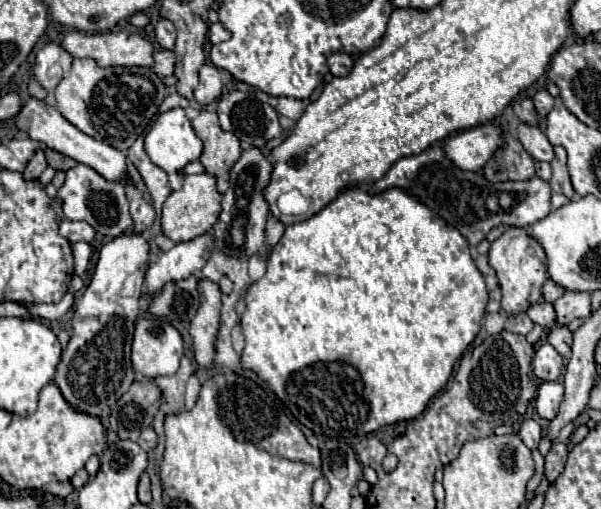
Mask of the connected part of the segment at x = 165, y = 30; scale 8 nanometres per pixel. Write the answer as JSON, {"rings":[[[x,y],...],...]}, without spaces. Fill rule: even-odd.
{"rings":[[[159,17],[155,23],[155,39],[163,49],[173,49],[175,43],[175,27],[169,19]]]}

